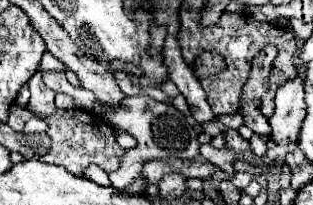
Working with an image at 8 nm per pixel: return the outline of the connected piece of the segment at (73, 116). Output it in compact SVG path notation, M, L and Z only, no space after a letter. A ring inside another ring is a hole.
M31 78L31 100L29 100L29 110L43 118L49 124L47 136L51 138L51 152L49 158L45 156L43 160L49 164L59 164L67 168L69 172L81 176L83 168L89 164L101 166L107 174L117 170L123 158L123 148L115 140L115 132L109 124L105 124L101 118L93 116L91 112L83 110L59 110L53 102L53 90L49 90L41 78Z

